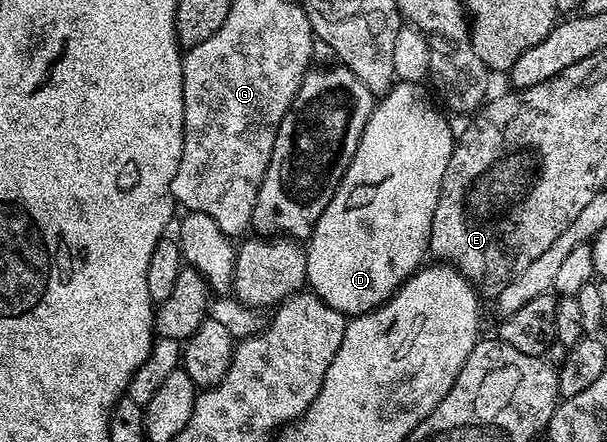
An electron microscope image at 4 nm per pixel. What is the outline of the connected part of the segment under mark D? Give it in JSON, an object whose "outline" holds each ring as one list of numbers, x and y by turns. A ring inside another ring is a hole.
{"outline":[[396,82,395,86,376,102,371,110,369,121,361,133,361,141,357,145,357,153,353,153,353,161,349,169,345,169,345,177,339,182,339,187,333,193,329,205,325,205,325,213,317,221,313,229,309,242,306,244,307,252,307,281,306,286,315,292,321,301,333,309,337,309,341,314,354,317,363,315,366,311,377,309,385,300,394,295,395,290,402,285,410,275,415,274,420,267,424,266,429,255,429,244,431,242,431,226,433,225,433,213,437,209,437,197,441,193,441,181,445,177,445,169,449,165,449,157,453,153,457,142,456,132,451,132,451,127,447,124,448,116,437,106,436,100,431,100,427,96,428,88,417,83]]}

